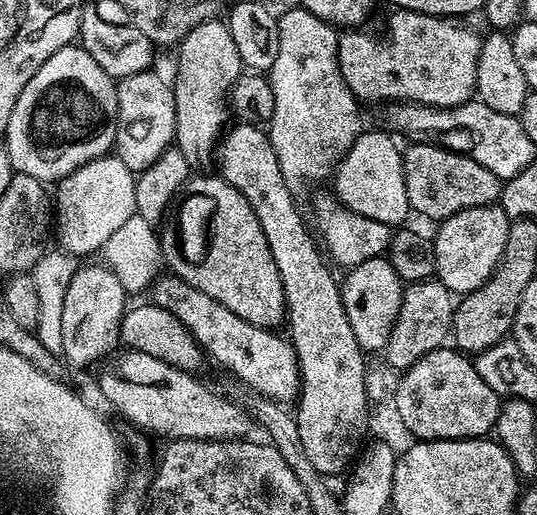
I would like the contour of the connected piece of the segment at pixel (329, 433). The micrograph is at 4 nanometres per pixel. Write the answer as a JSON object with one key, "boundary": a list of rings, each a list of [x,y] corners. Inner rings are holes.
{"boundary":[[[238,122],[232,126],[223,133],[216,147],[217,173],[232,188],[236,188],[236,192],[240,192],[244,200],[248,200],[252,212],[256,212],[256,220],[260,220],[260,228],[264,228],[268,248],[272,248],[272,260],[276,260],[276,268],[280,272],[286,296],[288,326],[290,322],[288,341],[294,346],[298,357],[298,371],[302,377],[302,389],[299,390],[296,399],[296,407],[298,406],[296,419],[305,455],[320,474],[325,476],[338,474],[342,469],[345,471],[357,459],[367,441],[366,429],[370,426],[370,406],[372,406],[372,399],[366,395],[367,355],[360,348],[360,344],[356,344],[352,324],[348,324],[339,283],[336,278],[334,282],[334,274],[326,267],[327,259],[319,243],[316,238],[314,243],[313,236],[306,231],[306,222],[302,219],[301,212],[294,207],[296,197],[288,192],[287,185],[284,184],[280,161],[276,158],[276,152],[269,142],[267,131],[253,122]]]}

